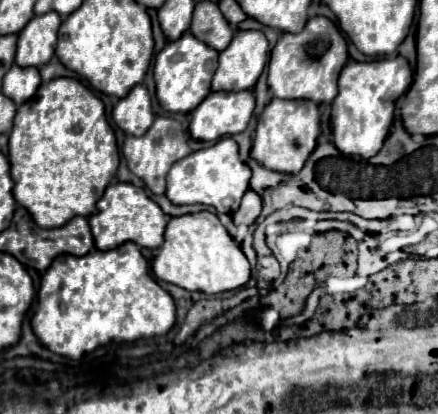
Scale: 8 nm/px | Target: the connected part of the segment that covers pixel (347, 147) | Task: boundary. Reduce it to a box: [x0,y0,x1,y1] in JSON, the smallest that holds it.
[332,56,412,158]

